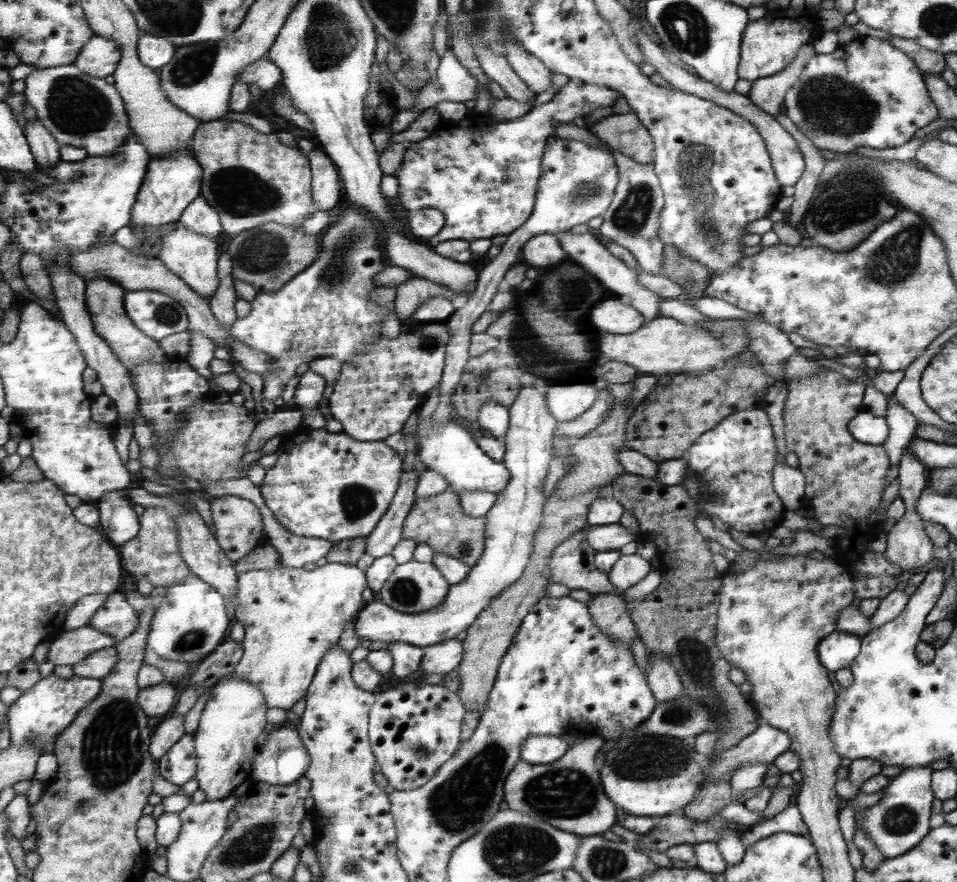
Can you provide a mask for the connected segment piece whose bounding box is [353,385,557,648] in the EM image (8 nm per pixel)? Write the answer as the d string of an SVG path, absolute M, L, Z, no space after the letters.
M523 386L515 403L508 409L508 430L503 439L505 445L503 466L509 478L495 495L495 502L484 516L485 548L479 560L468 570L467 577L457 584L449 584L444 601L420 613L403 614L385 606L381 601L365 603L353 621L358 638L379 640L379 642L401 641L413 646L426 647L453 639L456 634L467 630L480 613L508 586L520 580L529 565L533 553L533 539L542 522L542 510L546 496L542 491L545 477L552 461L552 436L556 419L545 407L545 392L538 392L533 386Z

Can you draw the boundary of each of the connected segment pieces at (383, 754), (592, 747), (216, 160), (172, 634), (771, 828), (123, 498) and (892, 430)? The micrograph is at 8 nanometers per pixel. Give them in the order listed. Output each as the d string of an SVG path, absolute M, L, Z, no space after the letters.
M408 682L399 688L378 690L376 700L368 712L368 739L374 762L379 766L379 773L385 777L387 784L394 790L412 790L425 785L459 749L460 725L465 713L459 694L449 691L442 683Z
M588 735L574 743L573 748L564 754L559 761L551 764L528 764L518 761L504 781L504 801L510 810L519 811L533 819L552 824L559 830L568 831L581 837L599 835L611 828L616 820L616 807L605 797L598 768L595 766L595 753L606 740Z
M217 119L197 125L189 147L201 167L200 196L217 212L227 236L266 222L302 226L316 211L308 159L299 149L282 143L275 131L262 134L240 121Z
M190 573L181 584L166 588L165 597L149 621L146 646L163 660L200 662L222 643L229 621L217 590Z
M794 802L779 812L776 816L768 820L762 820L755 824L754 829L748 829L742 834L742 842L747 847L762 838L767 838L775 833L791 833L798 835L807 835L808 830L801 819Z
M123 489L106 494L97 505L100 507L101 531L111 544L119 547L136 537L140 521Z
M893 394L886 396L886 415L884 419L888 425L888 436L885 437L882 446L887 451L889 465L898 467L904 454L905 445L914 436L916 425L919 422L912 414L897 405L895 399L893 399Z

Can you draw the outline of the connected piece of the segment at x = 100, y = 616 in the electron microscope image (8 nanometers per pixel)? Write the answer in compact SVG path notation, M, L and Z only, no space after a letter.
M117 590L108 595L105 604L97 609L88 625L114 636L116 642L121 642L136 630L138 614Z

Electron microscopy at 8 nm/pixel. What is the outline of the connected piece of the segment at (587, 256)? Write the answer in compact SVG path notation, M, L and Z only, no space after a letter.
M566 231L558 235L558 242L560 247L564 250L566 257L569 260L579 264L579 268L585 268L589 274L593 274L597 280L601 280L601 286L605 286L609 292L615 292L615 294L621 294L621 297L628 296L630 306L633 306L635 310L641 310L641 314L644 318L649 318L645 322L651 322L658 316L659 305L663 298L657 296L655 292L643 288L639 282L637 282L637 274L634 268L627 268L627 266L621 263L621 260L614 258L603 244L597 240L597 234L593 231L583 234L571 234Z

